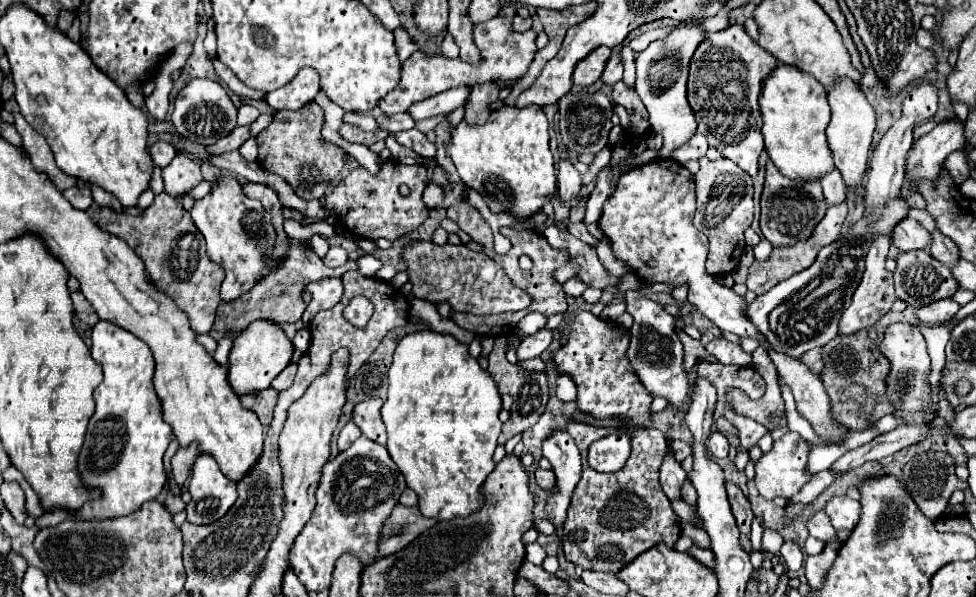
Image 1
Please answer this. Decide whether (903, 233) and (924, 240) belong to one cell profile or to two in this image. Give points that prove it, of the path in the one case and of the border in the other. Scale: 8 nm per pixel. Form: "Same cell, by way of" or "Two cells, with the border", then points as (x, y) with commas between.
Same cell, by way of (905, 238)

